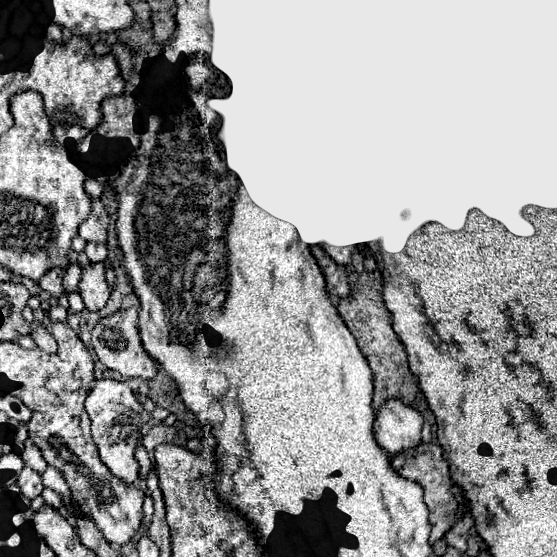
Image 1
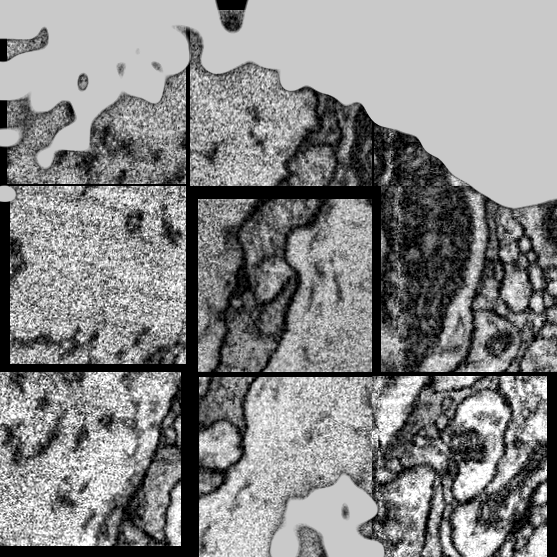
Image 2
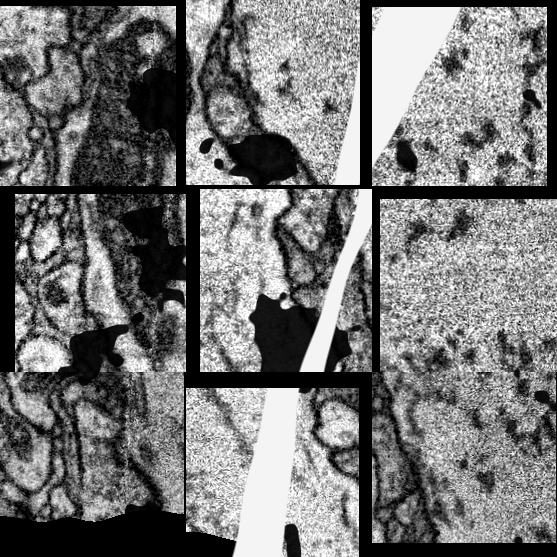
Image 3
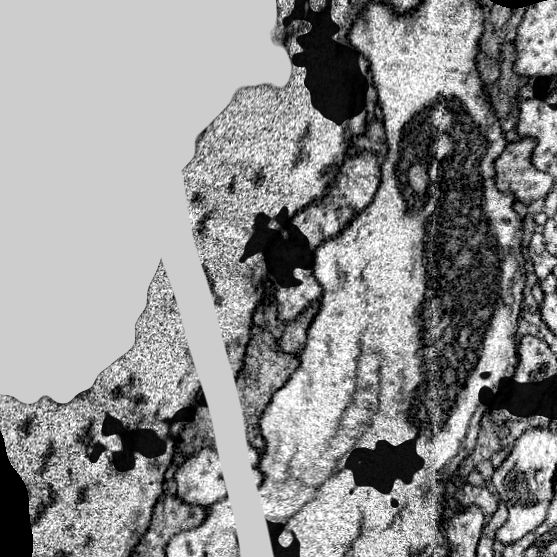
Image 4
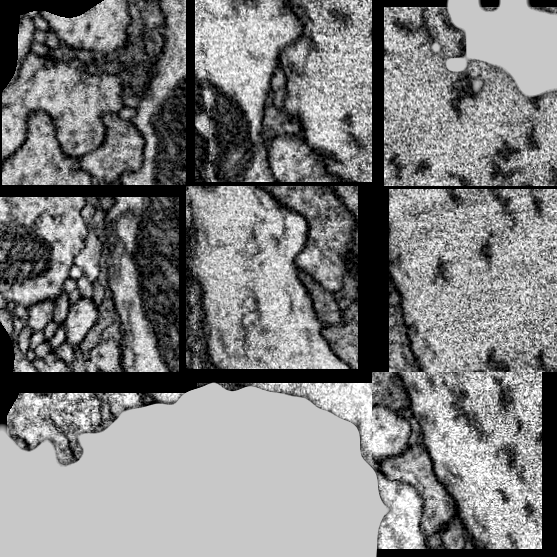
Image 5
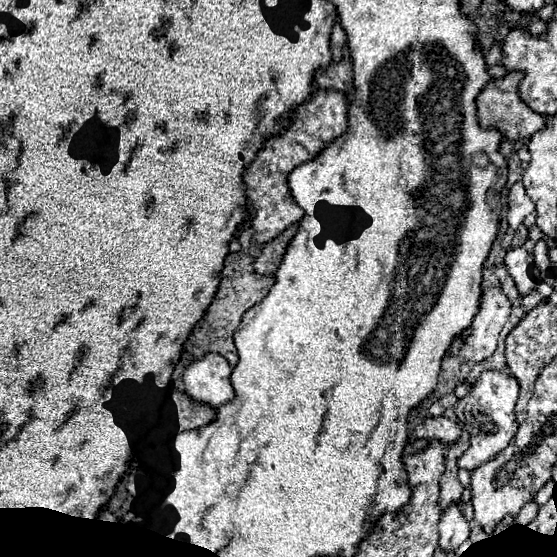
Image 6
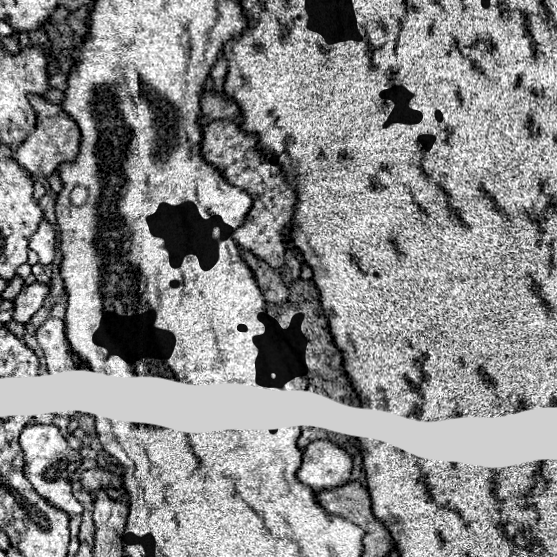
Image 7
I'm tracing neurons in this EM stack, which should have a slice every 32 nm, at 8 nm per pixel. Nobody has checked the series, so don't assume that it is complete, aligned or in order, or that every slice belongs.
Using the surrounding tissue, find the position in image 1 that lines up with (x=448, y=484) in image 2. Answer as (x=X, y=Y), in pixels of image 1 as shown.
(x=141, y=464)

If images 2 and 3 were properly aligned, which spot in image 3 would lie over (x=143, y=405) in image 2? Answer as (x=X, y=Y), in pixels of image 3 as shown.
(x=410, y=377)

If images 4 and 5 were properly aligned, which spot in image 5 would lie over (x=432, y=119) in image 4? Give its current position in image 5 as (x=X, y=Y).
(x=216, y=100)

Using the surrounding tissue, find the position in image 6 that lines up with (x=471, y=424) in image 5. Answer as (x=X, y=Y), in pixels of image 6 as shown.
(x=118, y=372)

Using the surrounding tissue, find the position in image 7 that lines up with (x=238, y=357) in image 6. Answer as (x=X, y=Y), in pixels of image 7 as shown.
(x=296, y=442)

